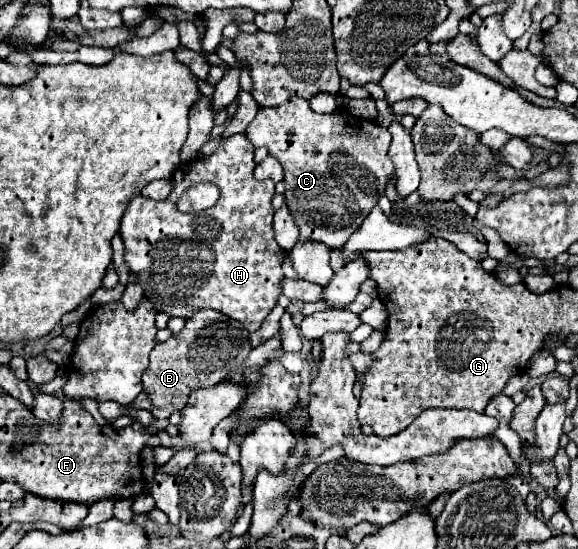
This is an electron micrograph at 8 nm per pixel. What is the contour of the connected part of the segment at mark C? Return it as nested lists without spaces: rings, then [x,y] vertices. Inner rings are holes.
[[[294,98],[280,106],[260,108],[244,134],[254,146],[266,146],[270,156],[274,156],[284,166],[284,198],[288,210],[292,210],[292,218],[296,218],[300,240],[320,242],[330,250],[344,246],[352,230],[356,230],[356,226],[360,226],[360,222],[364,222],[364,218],[376,206],[388,178],[394,174],[394,166],[388,158],[390,136],[384,126],[376,124],[374,120],[358,118],[348,110],[316,114],[310,110],[308,100],[304,98]]]

